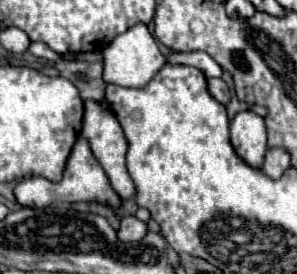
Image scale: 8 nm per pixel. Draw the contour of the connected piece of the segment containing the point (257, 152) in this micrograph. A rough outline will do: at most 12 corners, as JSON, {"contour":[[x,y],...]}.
{"contour":[[252,111],[230,123],[236,155],[262,169],[266,147],[264,119]]}

